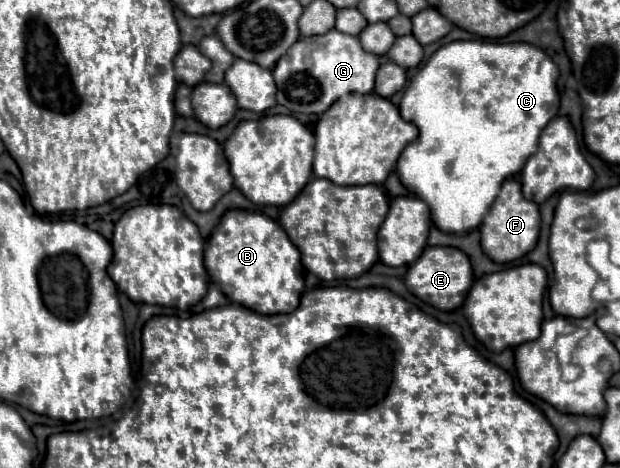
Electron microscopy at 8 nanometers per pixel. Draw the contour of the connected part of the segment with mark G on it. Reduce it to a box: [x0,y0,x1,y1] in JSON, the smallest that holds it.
[273,29,379,113]

